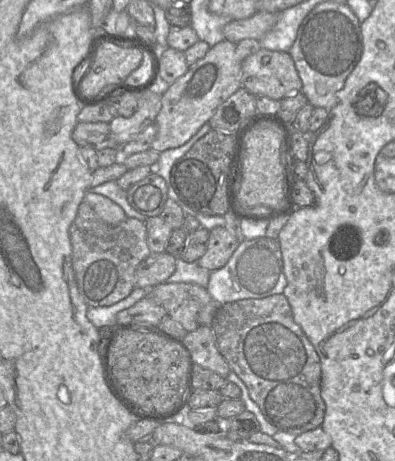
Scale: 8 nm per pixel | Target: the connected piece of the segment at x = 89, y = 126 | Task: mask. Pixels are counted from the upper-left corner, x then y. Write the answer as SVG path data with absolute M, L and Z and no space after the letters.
M78 122L72 132L72 138L79 147L91 147L96 151L121 147L112 134L109 123L104 122Z

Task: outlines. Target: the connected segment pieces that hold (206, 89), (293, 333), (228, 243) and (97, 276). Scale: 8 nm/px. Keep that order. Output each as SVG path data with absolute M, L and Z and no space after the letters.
M225 39L210 47L206 55L174 83L163 86L162 106L155 120L158 133L151 149L162 153L189 141L210 120L217 107L242 87L242 61L236 53L236 43Z
M283 293L220 304L211 328L220 353L230 369L244 382L251 399L270 424L293 436L321 427L325 403L321 396L320 358L301 327L294 321L291 307Z
M225 226L215 227L209 232L207 250L197 263L209 271L215 271L228 262L240 239Z
M85 201L69 229L72 267L78 291L88 307L108 307L129 296L135 289L138 265L150 254L145 222L127 217L117 225L104 222Z

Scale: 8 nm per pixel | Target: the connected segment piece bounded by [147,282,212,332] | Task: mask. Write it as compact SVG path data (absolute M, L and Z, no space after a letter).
M165 282L149 289L147 296L162 306L166 310L167 315L180 323L187 332L193 332L200 326L198 313L212 300L205 287L193 283Z

